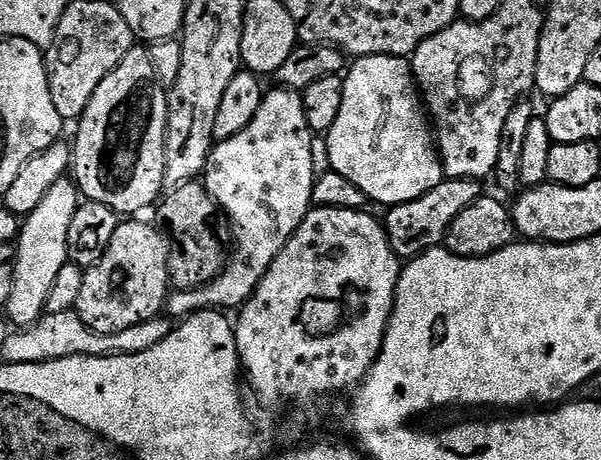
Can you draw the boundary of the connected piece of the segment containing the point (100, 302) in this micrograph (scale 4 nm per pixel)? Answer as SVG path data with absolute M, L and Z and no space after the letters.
M131 217L120 222L117 233L113 233L113 241L109 241L109 249L105 249L105 257L101 257L97 265L88 267L83 272L77 310L81 321L85 321L89 329L102 335L116 335L118 331L124 331L138 323L148 323L164 310L169 298L171 246L167 244L166 234L154 222L138 223L139 221L138 218Z

